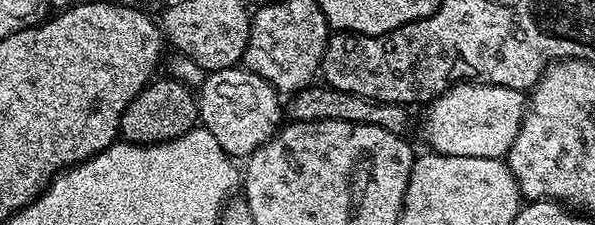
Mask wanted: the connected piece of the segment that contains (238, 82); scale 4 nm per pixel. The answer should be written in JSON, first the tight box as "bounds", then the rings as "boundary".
{"bounds":[196,66,284,159],"boundary":[[[241,66],[209,72],[204,85],[198,88],[196,94],[201,126],[212,133],[227,155],[236,159],[244,159],[252,155],[256,148],[265,144],[279,130],[284,119],[284,109],[279,92],[259,74],[252,74]]]}

